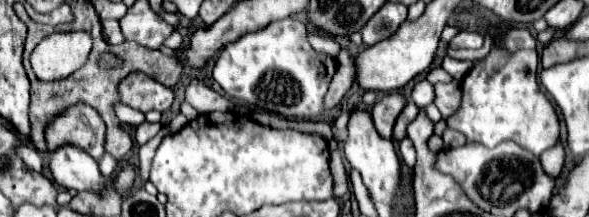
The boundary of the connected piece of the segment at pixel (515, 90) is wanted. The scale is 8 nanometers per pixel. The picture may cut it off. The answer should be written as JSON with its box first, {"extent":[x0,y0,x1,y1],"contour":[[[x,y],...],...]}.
{"extent":[447,36,559,156],"contour":[[[495,36],[495,46],[483,60],[475,60],[469,74],[461,80],[463,104],[447,118],[449,128],[459,130],[467,140],[479,140],[493,148],[503,140],[513,140],[541,156],[559,140],[559,118],[547,96],[537,84],[539,56],[535,50],[509,52],[503,46],[503,36]]]}

